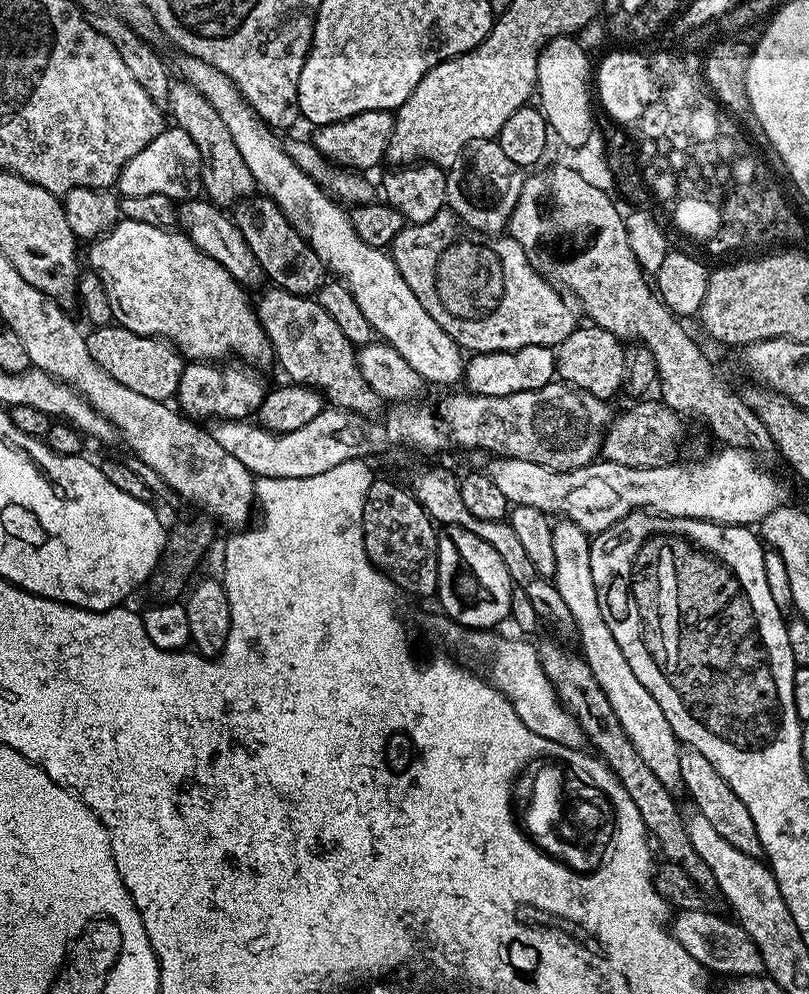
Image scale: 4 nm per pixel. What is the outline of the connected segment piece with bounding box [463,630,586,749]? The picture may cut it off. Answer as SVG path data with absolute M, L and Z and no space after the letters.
M468 630L463 635L464 644L470 651L480 656L492 656L490 682L514 706L517 718L530 726L534 734L546 738L549 744L565 744L568 748L579 749L585 743L586 737L580 723L561 704L550 678L546 678L542 670L535 643L532 645L524 640L503 640L500 636L492 636L496 634L488 630Z

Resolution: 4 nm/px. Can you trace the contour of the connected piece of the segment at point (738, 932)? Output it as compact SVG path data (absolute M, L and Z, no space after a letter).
M690 909L677 911L670 924L670 931L683 946L690 958L694 958L709 973L731 978L734 976L758 976L765 971L762 954L750 934L735 919L723 920L712 910Z

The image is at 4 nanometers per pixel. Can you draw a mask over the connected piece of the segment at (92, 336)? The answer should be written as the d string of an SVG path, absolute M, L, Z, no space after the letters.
M119 326L92 328L86 335L86 347L90 349L90 358L110 374L110 378L118 378L122 386L130 386L137 394L146 394L146 398L154 398L165 402L171 401L178 390L178 382L184 373L185 359L173 344L159 336L143 336L134 334L134 330L126 330Z

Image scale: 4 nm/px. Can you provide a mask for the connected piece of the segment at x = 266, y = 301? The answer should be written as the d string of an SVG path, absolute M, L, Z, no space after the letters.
M275 286L269 292L259 293L260 301L255 301L256 316L266 330L272 344L275 363L280 363L287 379L294 384L304 384L315 388L329 405L345 408L347 412L359 412L361 416L371 417L382 407L378 394L370 388L370 382L362 376L357 349L338 330L337 324L318 306L311 296L290 294Z

